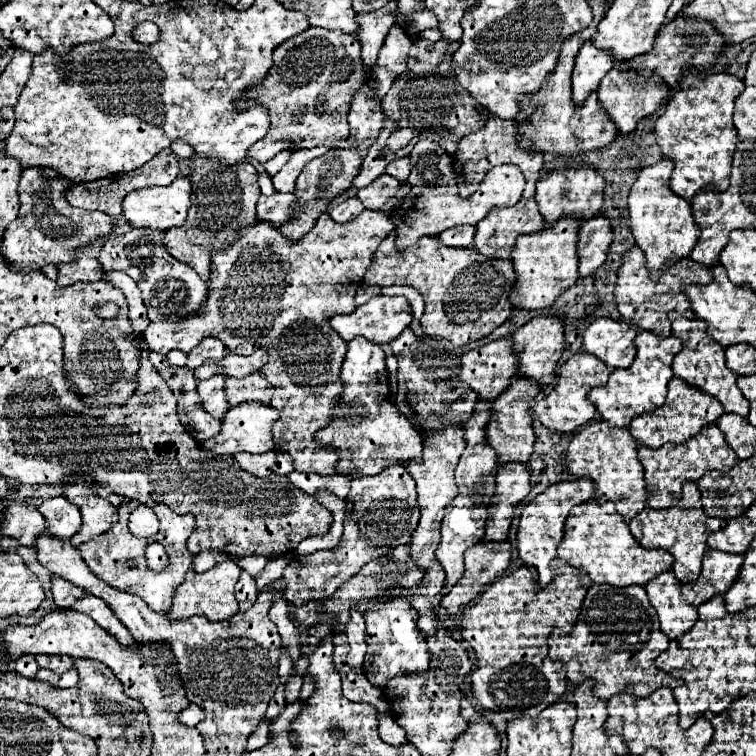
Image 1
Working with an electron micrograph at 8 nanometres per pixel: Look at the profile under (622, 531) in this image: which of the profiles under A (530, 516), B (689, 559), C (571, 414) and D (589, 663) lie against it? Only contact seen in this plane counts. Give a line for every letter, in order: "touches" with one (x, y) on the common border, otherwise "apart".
A: touches (566, 519)
B: touches (650, 548)
C: apart
D: touches (618, 585)

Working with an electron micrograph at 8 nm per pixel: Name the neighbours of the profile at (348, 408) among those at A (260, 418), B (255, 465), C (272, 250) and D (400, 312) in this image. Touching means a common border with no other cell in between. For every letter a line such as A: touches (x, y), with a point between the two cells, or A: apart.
A: apart
B: apart
C: touches (334, 413)
D: touches (365, 338)

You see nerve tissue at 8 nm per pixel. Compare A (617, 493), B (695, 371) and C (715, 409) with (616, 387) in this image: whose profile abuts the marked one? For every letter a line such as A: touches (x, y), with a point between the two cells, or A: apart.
A: touches (613, 425)
B: touches (672, 360)
C: touches (654, 408)

